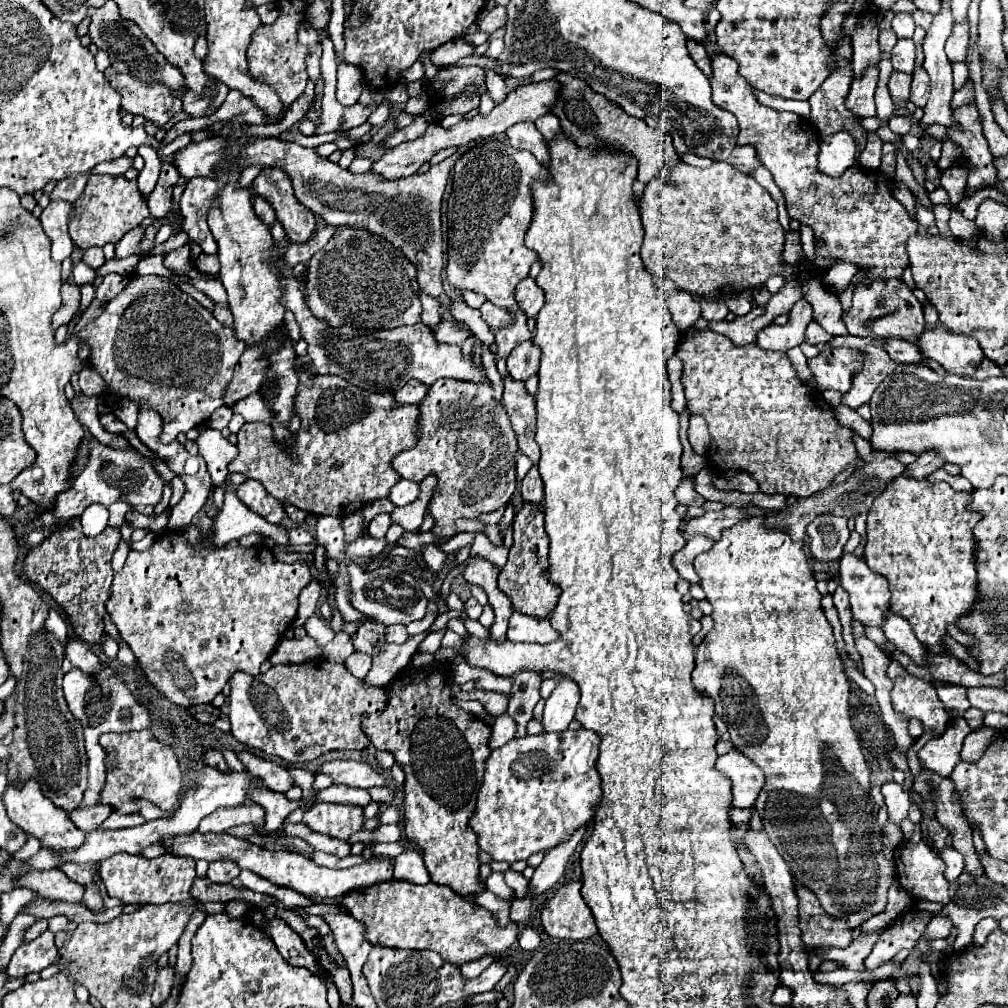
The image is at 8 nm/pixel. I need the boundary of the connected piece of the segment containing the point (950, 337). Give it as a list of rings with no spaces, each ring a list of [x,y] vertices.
[[[939,323],[935,327],[925,327],[919,337],[919,349],[927,359],[937,361],[949,375],[975,375],[979,363],[985,359],[975,337],[947,333]]]

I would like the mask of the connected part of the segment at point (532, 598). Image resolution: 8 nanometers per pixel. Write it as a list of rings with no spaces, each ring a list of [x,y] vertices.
[[[523,503],[521,509],[515,513],[513,519],[513,545],[509,549],[509,561],[499,573],[499,589],[511,599],[513,609],[519,609],[521,613],[543,617],[551,613],[559,599],[559,585],[555,585],[549,579],[549,537],[543,529],[543,505],[537,503]]]

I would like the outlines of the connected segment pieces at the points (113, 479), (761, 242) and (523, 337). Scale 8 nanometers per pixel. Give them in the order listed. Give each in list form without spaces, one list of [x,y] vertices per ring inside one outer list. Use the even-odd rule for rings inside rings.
[[[95,437],[89,441],[89,451],[91,453],[87,467],[71,483],[71,489],[57,495],[55,505],[51,509],[53,517],[57,517],[61,523],[69,521],[71,517],[79,517],[85,511],[85,507],[89,507],[91,503],[101,503],[105,507],[109,507],[115,501],[127,501],[131,507],[145,507],[159,503],[165,481],[161,481],[161,477],[155,473],[151,463],[139,451],[111,449],[99,443]]]
[[[683,163],[667,177],[667,181],[651,181],[643,193],[641,217],[645,227],[641,259],[645,267],[657,277],[671,277],[671,281],[687,293],[709,299],[725,293],[737,295],[745,289],[763,287],[771,275],[791,279],[795,273],[795,267],[785,269],[781,265],[785,235],[777,219],[777,203],[751,175],[741,173],[729,163],[715,163],[709,169],[697,169]]]
[[[499,141],[471,149],[453,169],[453,191],[447,201],[447,281],[459,291],[471,289],[483,293],[487,301],[511,313],[513,323],[495,329],[495,361],[533,337],[527,329],[527,315],[515,301],[515,287],[529,275],[531,265],[539,261],[523,241],[535,209],[531,187],[535,181],[547,181],[549,177],[549,169],[539,165],[531,153]]]

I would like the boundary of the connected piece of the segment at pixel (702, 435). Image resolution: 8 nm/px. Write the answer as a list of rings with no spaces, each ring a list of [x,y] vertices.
[[[691,415],[689,419],[689,443],[697,455],[705,455],[709,449],[709,431],[701,415]]]

